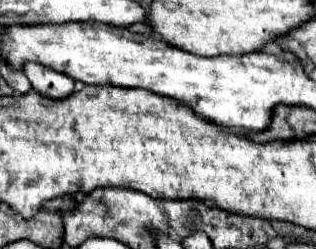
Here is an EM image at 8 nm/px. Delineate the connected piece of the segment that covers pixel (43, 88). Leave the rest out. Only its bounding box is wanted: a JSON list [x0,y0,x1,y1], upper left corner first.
[24,62,74,98]

